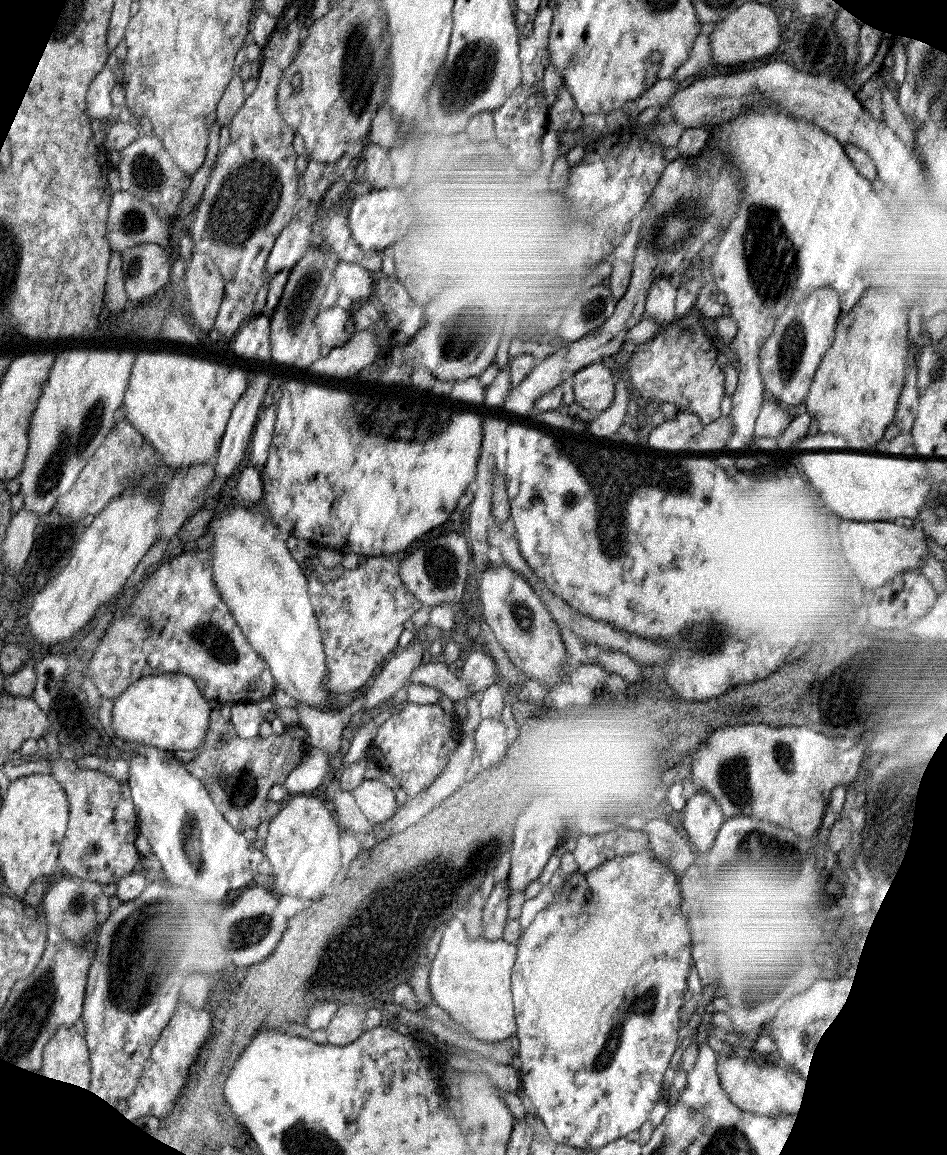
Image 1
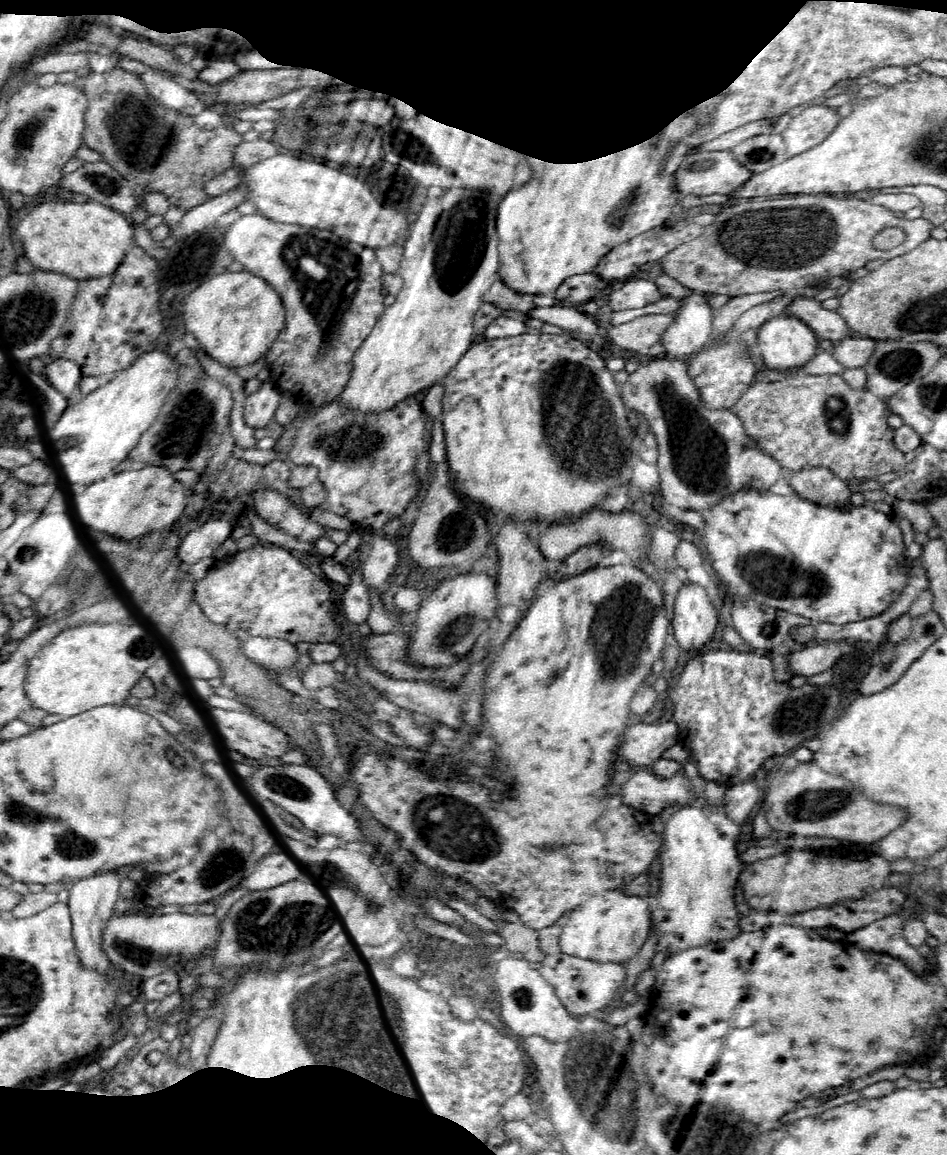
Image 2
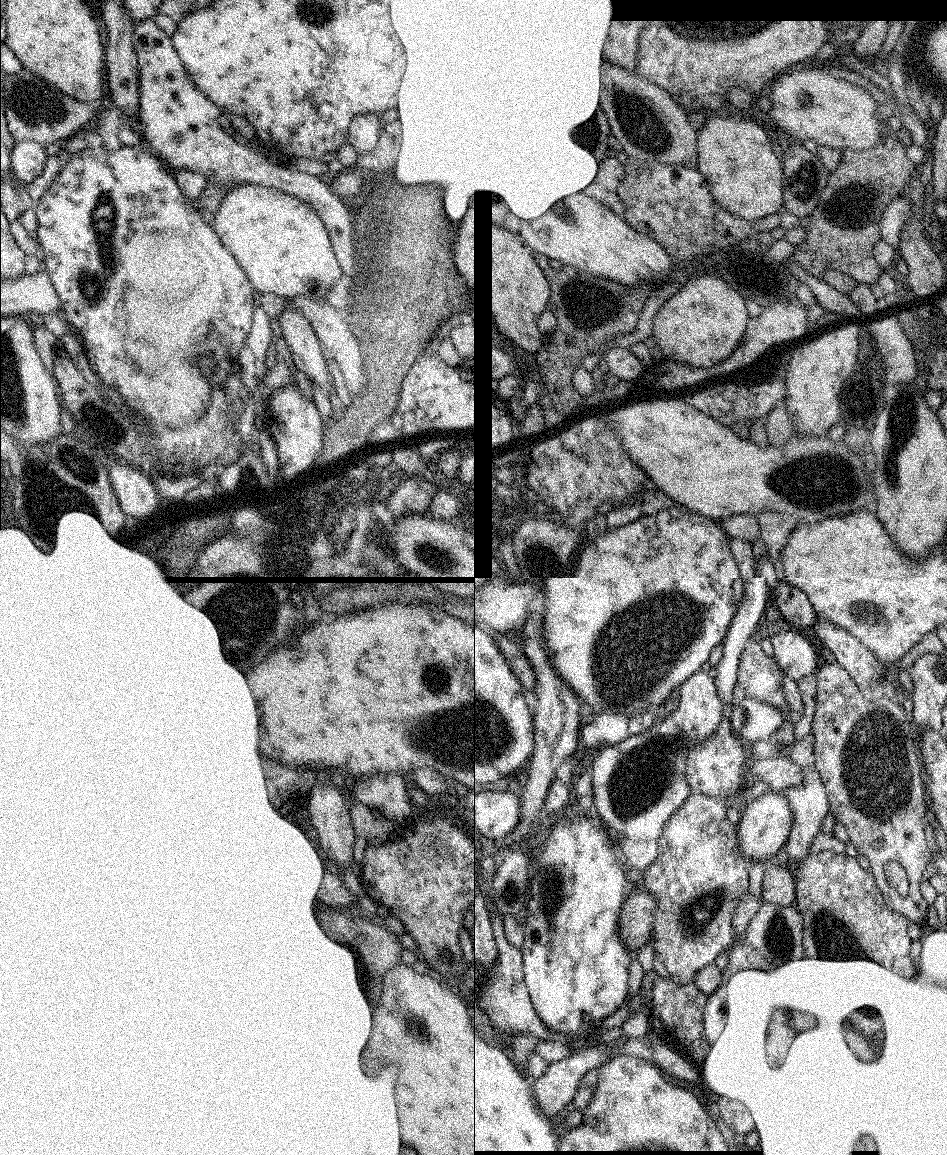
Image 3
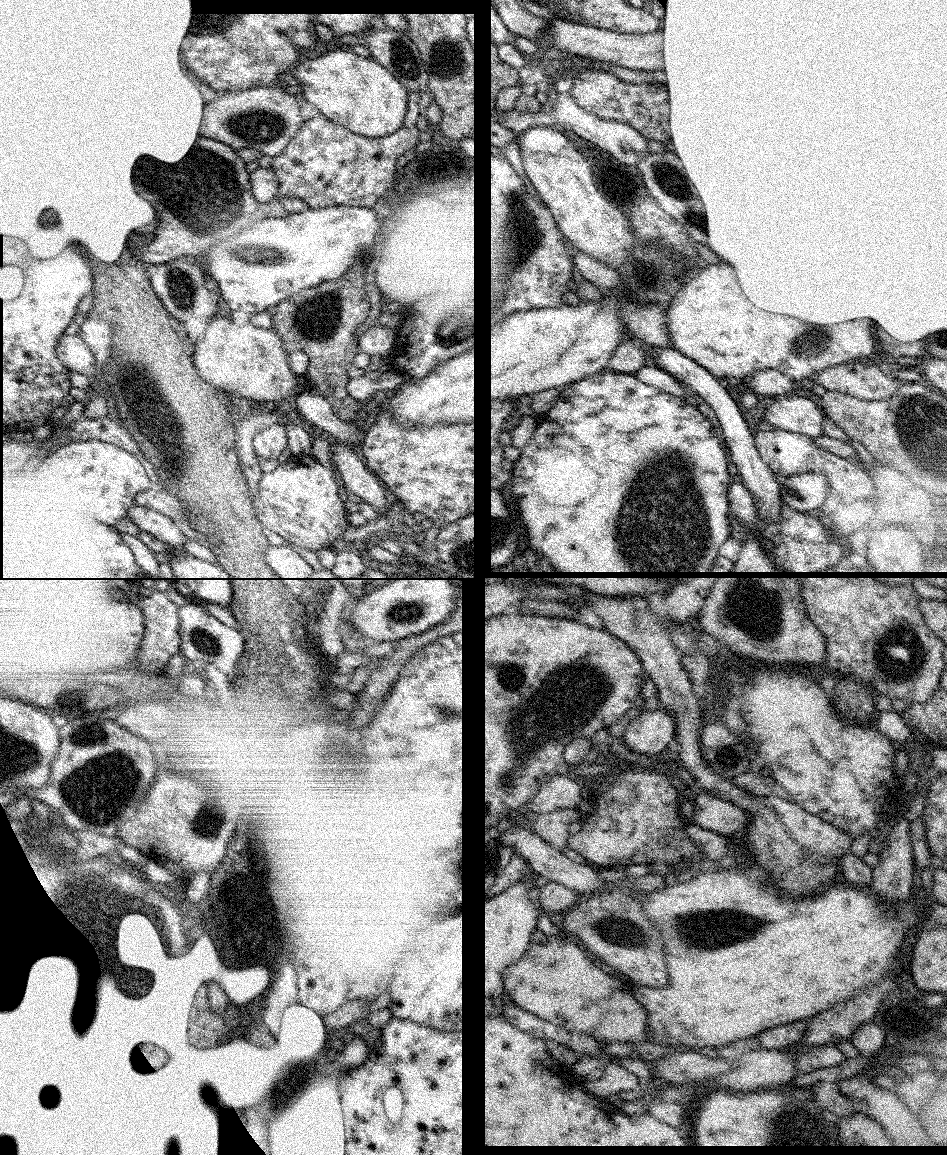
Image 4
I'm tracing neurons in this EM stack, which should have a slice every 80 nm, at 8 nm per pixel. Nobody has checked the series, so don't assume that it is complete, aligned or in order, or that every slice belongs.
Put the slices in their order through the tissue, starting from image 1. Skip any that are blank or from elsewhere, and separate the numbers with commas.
1, 4, 3, 2

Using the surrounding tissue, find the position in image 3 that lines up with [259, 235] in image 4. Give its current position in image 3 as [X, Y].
[578, 204]

